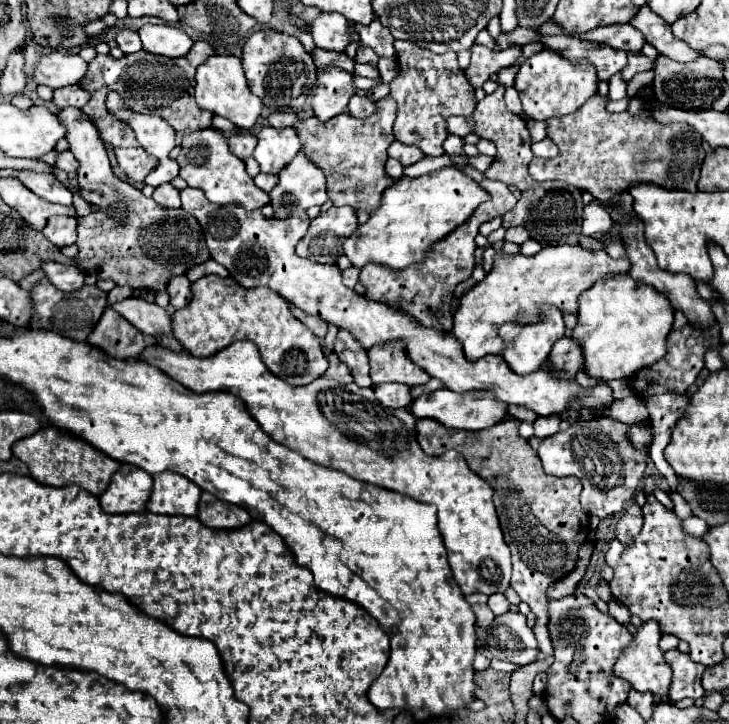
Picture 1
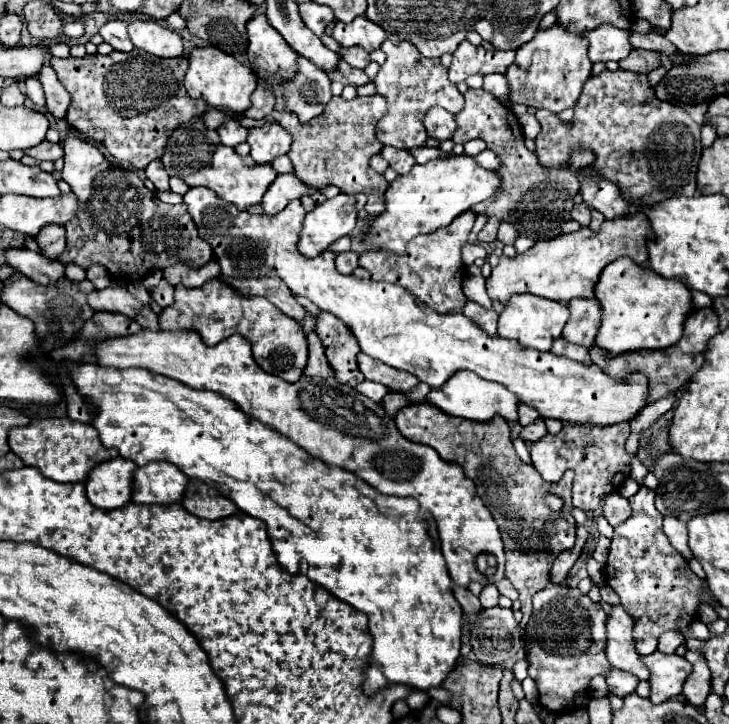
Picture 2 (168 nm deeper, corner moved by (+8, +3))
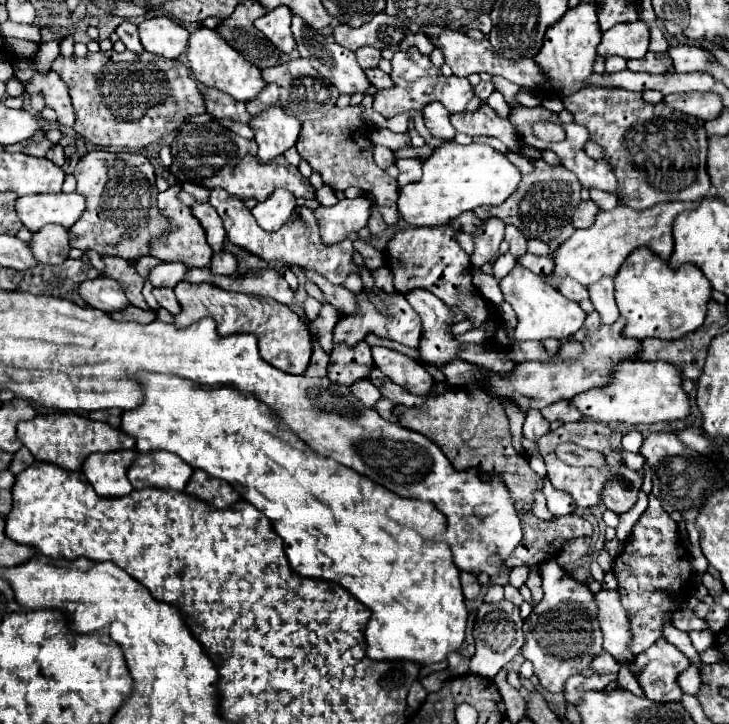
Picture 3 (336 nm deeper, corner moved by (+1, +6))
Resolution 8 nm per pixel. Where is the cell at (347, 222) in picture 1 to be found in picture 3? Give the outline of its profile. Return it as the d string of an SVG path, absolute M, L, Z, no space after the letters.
M344 198L330 208L318 206L314 210L314 216L318 220L324 244L332 246L332 244L346 240L350 232L358 232L368 224L370 200L368 198L354 198L354 200Z

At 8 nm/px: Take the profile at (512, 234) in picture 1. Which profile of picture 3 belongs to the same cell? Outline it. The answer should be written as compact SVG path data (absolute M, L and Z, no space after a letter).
M506 226L506 242L510 244L510 254L514 258L520 258L526 254L526 238L520 234L518 228Z

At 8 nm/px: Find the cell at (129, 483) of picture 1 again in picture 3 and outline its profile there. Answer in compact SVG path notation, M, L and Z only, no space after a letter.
M116 450L116 452L96 452L86 458L82 464L86 480L92 484L96 494L100 496L126 496L132 492L132 484L128 482L128 468L134 460L134 450Z

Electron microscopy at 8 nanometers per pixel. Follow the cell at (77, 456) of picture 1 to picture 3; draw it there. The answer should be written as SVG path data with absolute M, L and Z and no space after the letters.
M52 412L40 414L34 420L18 424L20 442L32 452L32 456L40 462L50 462L62 466L64 470L78 470L86 460L86 454L92 452L110 452L110 446L116 448L134 448L134 440L128 434L112 428L106 422L96 422L74 412Z

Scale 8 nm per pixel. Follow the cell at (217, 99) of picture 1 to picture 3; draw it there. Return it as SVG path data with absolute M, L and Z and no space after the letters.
M200 26L190 34L188 62L190 62L194 78L200 84L222 90L240 102L252 100L266 86L266 82L260 76L260 70L254 64L250 64L248 60L244 60L226 40L222 40L222 36L218 36L216 30L210 30L210 28Z

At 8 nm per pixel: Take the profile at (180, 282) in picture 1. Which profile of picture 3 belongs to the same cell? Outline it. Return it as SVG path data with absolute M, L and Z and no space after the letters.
M154 288L152 294L154 294L154 298L158 300L160 308L166 308L166 310L172 312L172 314L178 314L178 312L180 312L180 304L178 304L172 288Z

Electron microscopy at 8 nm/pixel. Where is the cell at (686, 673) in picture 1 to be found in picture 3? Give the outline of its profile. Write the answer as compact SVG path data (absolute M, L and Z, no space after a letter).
M664 638L654 642L650 650L636 656L632 672L646 698L654 702L678 702L682 690L676 684L678 674L690 666L690 660Z

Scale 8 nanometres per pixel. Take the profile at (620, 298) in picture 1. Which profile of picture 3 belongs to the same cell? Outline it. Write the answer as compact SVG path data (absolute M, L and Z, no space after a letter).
M650 248L634 250L616 274L616 304L626 318L628 338L682 338L702 326L706 304L712 300L710 280L694 264L672 268Z

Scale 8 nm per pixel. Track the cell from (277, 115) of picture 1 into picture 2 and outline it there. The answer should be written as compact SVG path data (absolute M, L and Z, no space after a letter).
M259 85L253 93L253 105L251 109L247 109L245 117L253 117L253 119L263 119L265 115L269 115L275 109L275 95L273 91L265 89L263 85Z

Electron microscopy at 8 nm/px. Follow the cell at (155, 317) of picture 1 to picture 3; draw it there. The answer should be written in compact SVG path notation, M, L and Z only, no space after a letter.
M98 276L96 280L86 280L80 284L80 298L104 312L114 312L114 310L124 310L130 306L126 294L122 292L120 284L112 278Z

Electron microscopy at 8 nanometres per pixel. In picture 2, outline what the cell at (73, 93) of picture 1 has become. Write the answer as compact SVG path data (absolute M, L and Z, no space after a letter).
M45 65L43 71L37 77L43 83L43 91L45 91L45 99L47 99L47 109L55 119L63 119L69 107L69 93L67 89L59 83L59 79L55 77L55 71L51 69L51 65Z

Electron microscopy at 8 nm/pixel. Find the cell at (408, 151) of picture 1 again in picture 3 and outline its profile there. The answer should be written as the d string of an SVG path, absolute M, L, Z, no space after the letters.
M404 158L396 162L400 174L398 174L398 188L418 182L422 178L422 162L418 158Z

